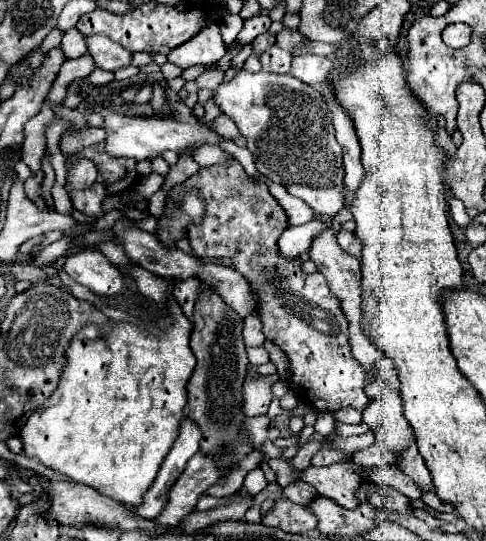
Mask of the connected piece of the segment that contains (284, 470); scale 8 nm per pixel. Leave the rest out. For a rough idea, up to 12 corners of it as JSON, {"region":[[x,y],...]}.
{"region":[[268,460],[284,488],[292,482],[294,472],[290,460]]}

